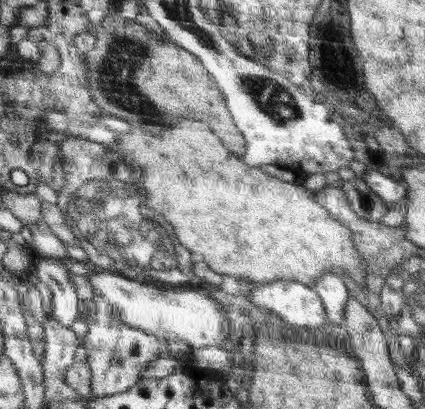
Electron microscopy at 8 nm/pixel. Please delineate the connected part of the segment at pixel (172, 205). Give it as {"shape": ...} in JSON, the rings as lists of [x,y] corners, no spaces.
{"shape":[[[184,118],[180,122],[174,122],[168,130],[164,128],[162,132],[146,132],[138,126],[132,126],[128,134],[120,134],[116,144],[106,145],[111,150],[115,150],[118,154],[122,154],[124,164],[128,164],[132,168],[133,177],[136,182],[140,182],[146,190],[148,190],[148,207],[154,212],[161,214],[175,229],[180,242],[196,254],[200,260],[203,260],[214,272],[218,274],[227,274],[228,276],[244,279],[258,285],[268,284],[279,280],[288,280],[304,283],[305,285],[314,284],[316,279],[326,271],[334,271],[335,273],[348,273],[353,278],[353,284],[366,285],[365,274],[367,269],[363,258],[359,251],[355,249],[354,232],[349,227],[343,225],[342,222],[333,219],[325,207],[320,206],[319,201],[315,198],[312,191],[306,190],[303,186],[296,186],[290,182],[283,182],[283,180],[269,176],[268,173],[259,167],[248,166],[242,159],[228,149],[226,146],[220,144],[218,136],[210,132],[208,124],[204,122],[196,122],[192,118]]]}

